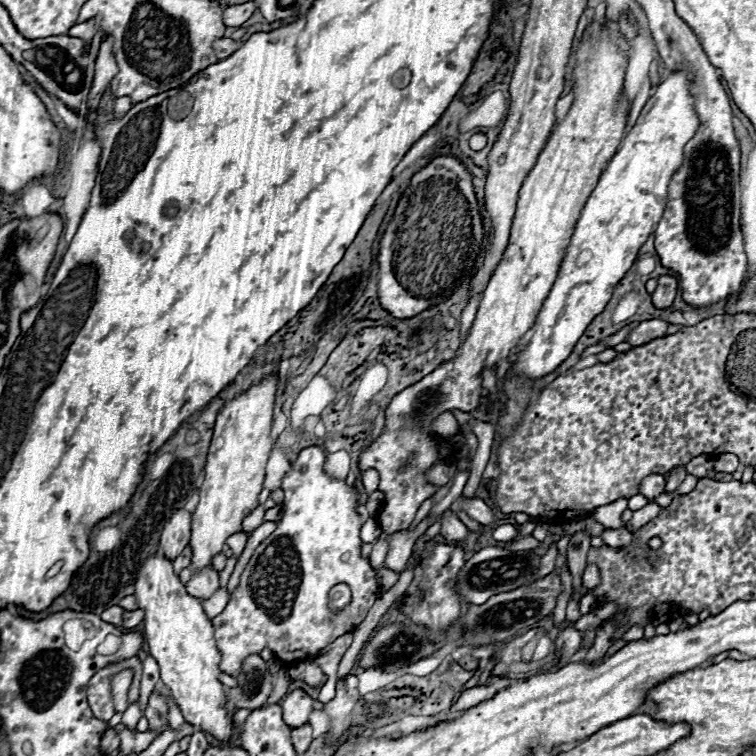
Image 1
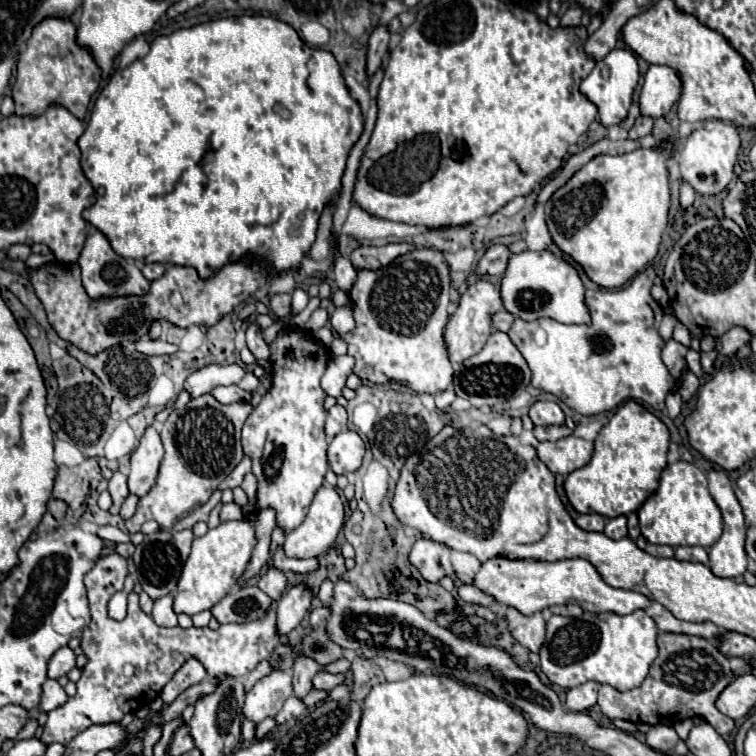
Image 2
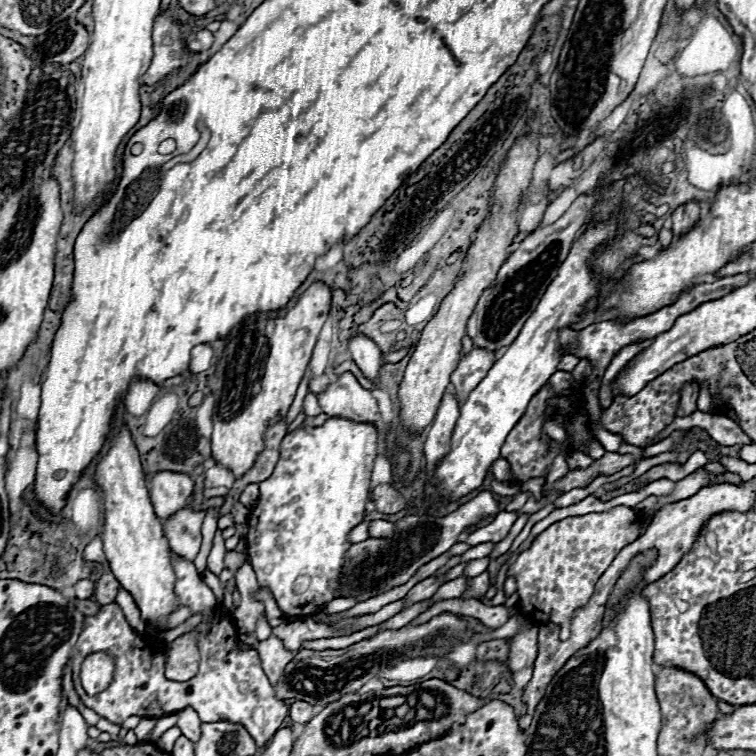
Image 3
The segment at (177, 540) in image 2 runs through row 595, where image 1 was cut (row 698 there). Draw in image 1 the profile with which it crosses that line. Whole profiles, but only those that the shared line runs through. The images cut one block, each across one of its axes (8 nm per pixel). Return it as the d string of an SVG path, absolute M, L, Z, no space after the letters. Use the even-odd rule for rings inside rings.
M156 690L148 698L148 704L144 708L144 718L148 720L148 730L158 730L160 726L168 726L168 702Z

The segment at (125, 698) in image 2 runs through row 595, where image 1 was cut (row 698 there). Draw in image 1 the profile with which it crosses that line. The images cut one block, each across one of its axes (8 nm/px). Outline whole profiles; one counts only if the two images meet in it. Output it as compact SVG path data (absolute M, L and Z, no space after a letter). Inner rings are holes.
M134 656L134 658L128 658L124 662L118 662L118 664L112 664L112 666L106 666L102 668L100 672L96 672L88 684L88 704L90 704L90 710L92 714L98 718L98 720L110 720L112 718L112 676L130 668L134 678L132 678L132 684L130 684L130 690L128 690L128 700L130 704L138 700L138 692L140 692L140 674L142 674L142 664L140 660Z

